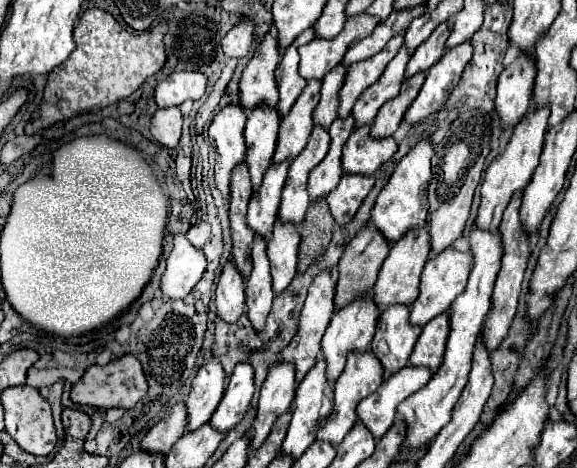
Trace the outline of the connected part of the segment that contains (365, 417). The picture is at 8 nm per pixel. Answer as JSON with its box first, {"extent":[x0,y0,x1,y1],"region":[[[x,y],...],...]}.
{"extent":[358,367,430,441],"region":[[[404,367],[402,371],[394,373],[384,385],[380,385],[374,395],[368,395],[358,403],[358,421],[374,435],[376,441],[382,439],[382,435],[394,423],[398,403],[424,387],[428,379],[430,371],[426,367]]]}

